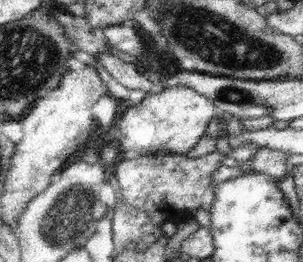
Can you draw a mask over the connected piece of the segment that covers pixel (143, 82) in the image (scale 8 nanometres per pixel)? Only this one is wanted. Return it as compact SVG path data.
M109 53L96 55L95 59L105 67L109 75L123 86L131 90L137 90L137 88L139 88L147 94L153 92L151 90L152 83L151 80L149 80L149 75L134 64L126 64L121 58L109 55Z

